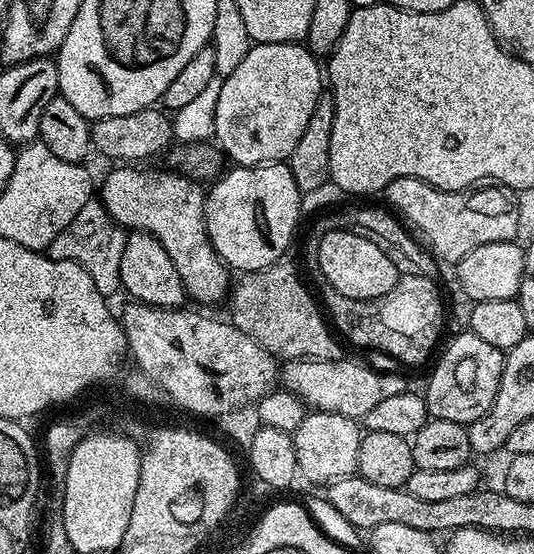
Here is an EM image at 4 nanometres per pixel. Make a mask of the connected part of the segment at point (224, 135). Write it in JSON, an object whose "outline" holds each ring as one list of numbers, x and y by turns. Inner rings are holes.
{"outline":[[301,42,296,43,254,43,250,48,248,57,244,57,244,61,240,61,237,69,232,69,232,73,228,73,222,79,220,85,220,97,216,101,216,125,214,126,214,139,220,148,221,154,225,156,231,164,240,167,259,167,261,163,280,163,289,160,292,149,296,149,296,145,300,141,300,137,304,134,304,129,308,126,308,120,312,118,312,109,316,109,316,101,324,94,324,71,318,68,319,60,316,58,309,46,303,45]]}

